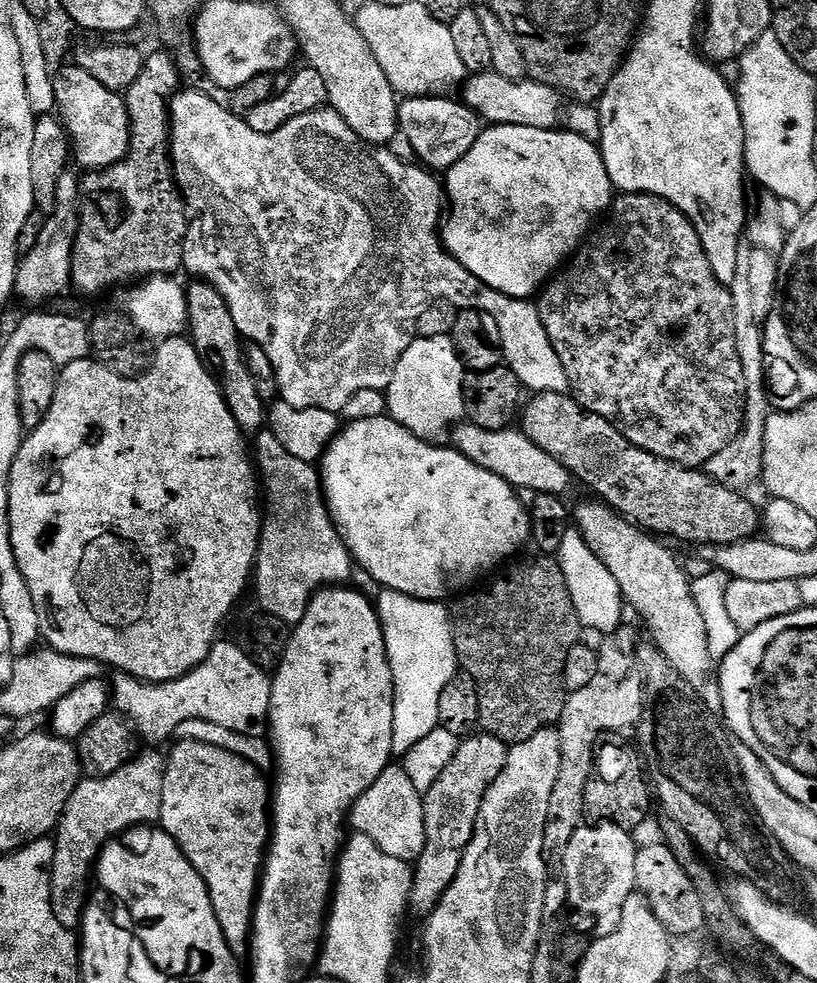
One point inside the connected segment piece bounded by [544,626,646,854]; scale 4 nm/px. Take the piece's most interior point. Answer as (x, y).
(614, 700)

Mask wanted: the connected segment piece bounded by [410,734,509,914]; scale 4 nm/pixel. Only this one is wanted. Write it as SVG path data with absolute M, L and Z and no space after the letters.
M473 734L461 739L458 754L442 770L438 782L423 793L426 818L426 850L414 861L411 911L427 914L435 910L440 896L450 890L462 866L464 851L476 833L482 802L494 782L508 765L509 745L487 734Z

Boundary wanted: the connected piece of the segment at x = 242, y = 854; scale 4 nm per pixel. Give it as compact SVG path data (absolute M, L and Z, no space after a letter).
M181 740L175 746L177 748L172 757L167 757L164 769L158 824L166 834L170 834L170 838L174 838L174 842L178 842L182 854L186 854L202 882L206 882L214 906L214 918L218 918L218 926L222 926L222 938L226 938L226 946L230 946L237 958L244 958L250 952L252 917L270 843L270 784L264 781L265 773L261 769L246 762L246 758L238 758L238 754L230 754L230 750L193 740Z

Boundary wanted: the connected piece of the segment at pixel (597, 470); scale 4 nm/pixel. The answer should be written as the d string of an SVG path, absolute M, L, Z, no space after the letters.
M537 392L531 399L523 405L518 420L526 438L558 458L579 483L581 480L597 492L597 497L625 520L657 537L673 536L700 546L733 544L757 535L762 516L743 491L722 486L703 470L683 468L634 446L606 418L584 409L575 395Z

